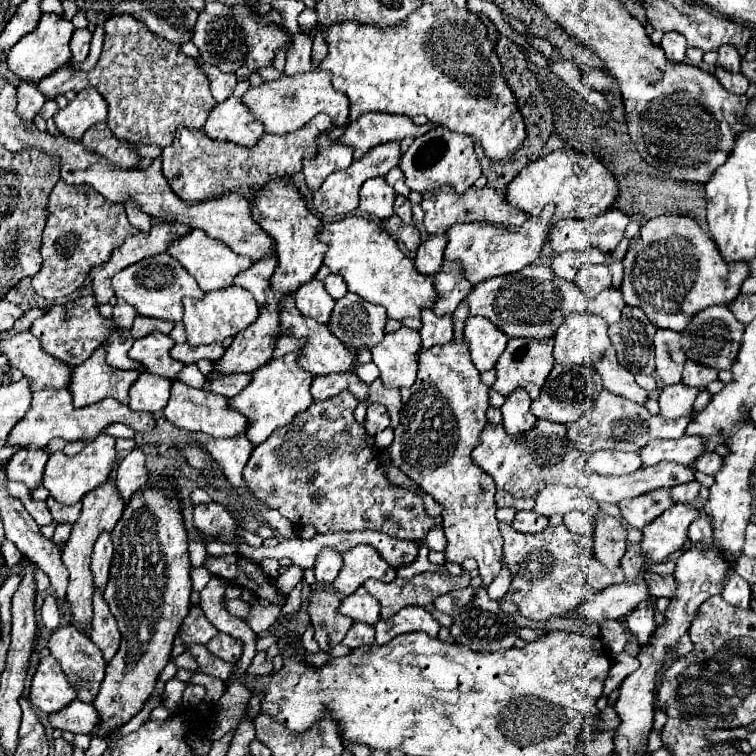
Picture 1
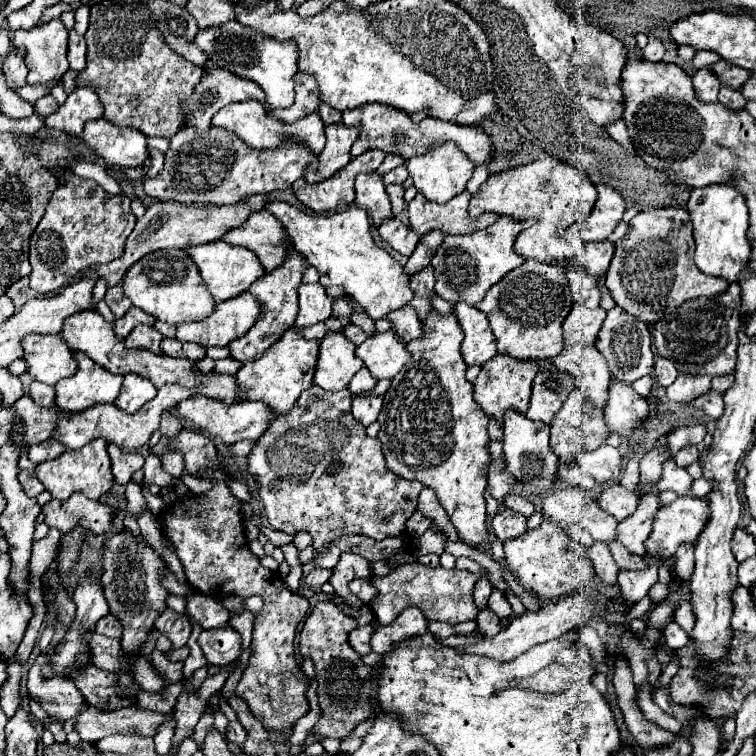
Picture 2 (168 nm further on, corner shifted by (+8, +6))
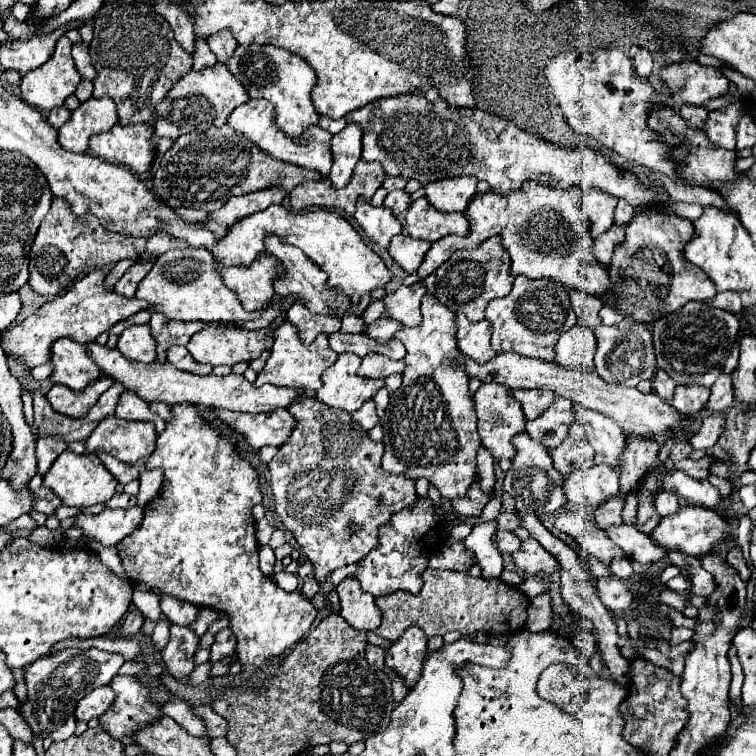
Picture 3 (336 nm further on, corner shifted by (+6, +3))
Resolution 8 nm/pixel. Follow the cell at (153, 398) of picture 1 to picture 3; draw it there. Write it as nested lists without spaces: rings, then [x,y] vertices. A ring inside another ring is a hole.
[[[124,391],[120,395],[120,401],[118,401],[118,407],[116,407],[116,413],[114,415],[118,419],[152,422],[156,425],[157,433],[162,433],[166,426],[165,421],[162,421],[158,415],[154,415],[150,411],[148,403],[142,401],[134,391]]]

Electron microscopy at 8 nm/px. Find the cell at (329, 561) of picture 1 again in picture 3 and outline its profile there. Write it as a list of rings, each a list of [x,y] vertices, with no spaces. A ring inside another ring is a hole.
[[[306,577],[304,581],[302,581],[302,585],[300,585],[300,593],[304,595],[304,597],[314,597],[316,593],[320,591],[320,587],[318,587],[318,583],[316,583],[316,579],[314,577]]]

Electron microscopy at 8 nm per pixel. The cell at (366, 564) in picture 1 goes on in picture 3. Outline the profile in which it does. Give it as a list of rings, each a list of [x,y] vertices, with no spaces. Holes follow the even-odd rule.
[[[348,577],[338,587],[336,593],[340,597],[340,615],[358,631],[376,631],[382,623],[382,615],[374,603],[374,597],[358,587],[358,581]]]

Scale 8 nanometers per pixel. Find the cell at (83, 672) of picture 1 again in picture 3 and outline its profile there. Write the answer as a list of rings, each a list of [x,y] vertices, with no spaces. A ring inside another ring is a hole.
[[[116,675],[116,679],[110,683],[110,687],[114,687],[114,691],[118,691],[118,699],[112,703],[110,711],[106,711],[106,715],[100,717],[100,727],[104,731],[108,731],[114,739],[118,739],[122,745],[132,745],[134,743],[134,735],[144,727],[144,725],[154,725],[164,713],[162,713],[162,705],[170,701],[170,691],[162,689],[158,699],[148,699],[150,687],[130,675]]]

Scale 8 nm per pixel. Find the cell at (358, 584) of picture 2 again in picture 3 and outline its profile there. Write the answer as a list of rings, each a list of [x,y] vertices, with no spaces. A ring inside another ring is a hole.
[[[418,497],[414,507],[404,507],[394,513],[392,519],[378,529],[378,547],[372,549],[358,565],[358,571],[352,575],[360,581],[360,587],[374,597],[390,595],[394,591],[408,591],[418,595],[422,589],[422,573],[428,567],[430,553],[438,547],[442,539],[442,531],[462,521],[456,515],[444,513],[442,507],[434,507],[428,497]]]

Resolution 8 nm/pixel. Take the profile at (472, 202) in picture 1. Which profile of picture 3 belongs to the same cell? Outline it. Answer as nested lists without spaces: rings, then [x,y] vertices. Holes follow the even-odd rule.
[[[420,197],[406,211],[406,231],[414,239],[438,241],[446,235],[466,235],[468,223],[464,213],[440,213],[426,197]]]

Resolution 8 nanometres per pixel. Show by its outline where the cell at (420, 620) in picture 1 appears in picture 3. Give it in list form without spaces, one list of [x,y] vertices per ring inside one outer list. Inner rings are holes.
[[[410,627],[404,631],[398,643],[392,643],[392,647],[386,651],[386,667],[394,675],[402,677],[406,687],[412,689],[420,679],[424,655],[426,635],[422,635],[420,627]]]

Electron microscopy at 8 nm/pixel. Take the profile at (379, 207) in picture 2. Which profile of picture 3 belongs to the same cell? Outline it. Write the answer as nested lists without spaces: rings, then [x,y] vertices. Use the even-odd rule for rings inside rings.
[[[358,203],[354,219],[358,221],[366,237],[384,249],[388,249],[388,243],[394,235],[402,233],[400,221],[386,207],[372,207],[370,203]]]

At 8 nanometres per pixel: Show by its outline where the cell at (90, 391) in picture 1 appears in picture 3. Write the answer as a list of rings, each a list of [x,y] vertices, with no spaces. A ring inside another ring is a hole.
[[[102,377],[98,383],[92,383],[90,387],[86,387],[86,391],[70,391],[66,385],[54,385],[46,393],[46,397],[54,411],[72,419],[80,419],[90,411],[90,407],[98,401],[98,397],[110,387],[110,383],[112,379]]]

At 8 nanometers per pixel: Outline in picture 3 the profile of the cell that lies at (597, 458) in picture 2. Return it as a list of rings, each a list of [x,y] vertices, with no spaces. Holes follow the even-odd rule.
[[[606,463],[574,471],[564,483],[566,499],[580,507],[598,507],[606,503],[606,499],[616,497],[618,491],[618,473]]]

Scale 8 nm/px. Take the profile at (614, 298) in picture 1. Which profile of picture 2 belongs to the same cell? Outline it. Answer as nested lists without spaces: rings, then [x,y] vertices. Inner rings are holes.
[[[574,304],[572,312],[562,324],[564,344],[594,344],[596,334],[606,320],[604,308],[588,308],[586,304]]]

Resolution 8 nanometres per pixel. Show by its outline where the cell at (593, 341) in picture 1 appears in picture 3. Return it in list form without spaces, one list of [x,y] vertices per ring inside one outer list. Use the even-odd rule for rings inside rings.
[[[592,409],[580,415],[580,425],[586,429],[588,443],[594,447],[594,451],[602,455],[610,467],[618,467],[618,455],[622,455],[626,447],[624,431],[610,417]]]

